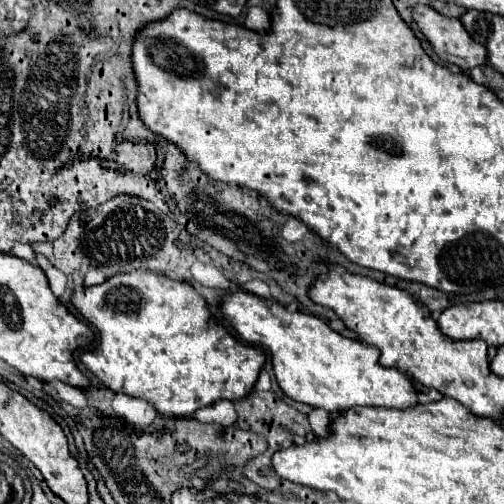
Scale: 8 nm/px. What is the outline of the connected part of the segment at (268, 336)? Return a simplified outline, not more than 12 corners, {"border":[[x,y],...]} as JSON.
{"border":[[240,291],[220,309],[294,401],[406,409],[412,381],[320,317]]}

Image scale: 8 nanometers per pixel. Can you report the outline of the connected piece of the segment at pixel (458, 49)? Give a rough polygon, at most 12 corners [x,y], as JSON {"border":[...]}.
{"border":[[416,5],[414,19],[444,61],[466,73],[486,65],[486,47],[460,19]]}

